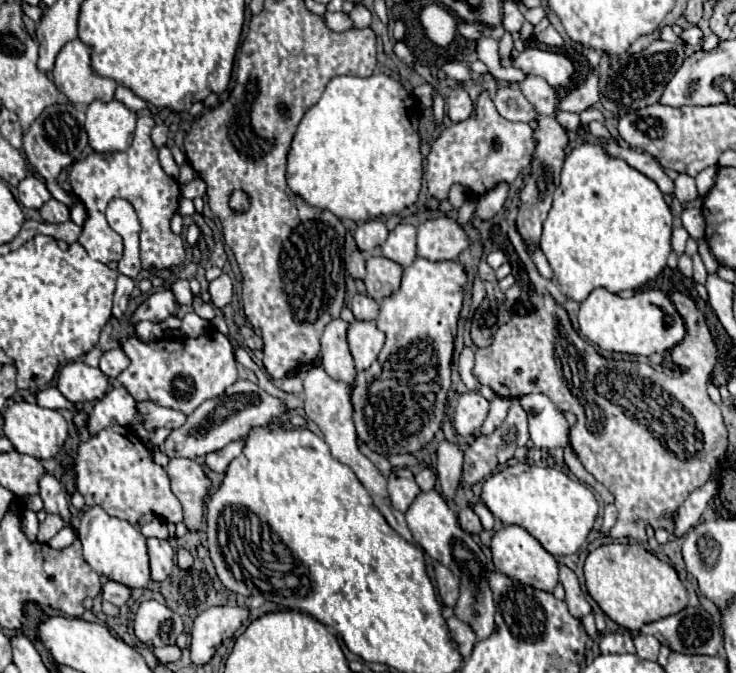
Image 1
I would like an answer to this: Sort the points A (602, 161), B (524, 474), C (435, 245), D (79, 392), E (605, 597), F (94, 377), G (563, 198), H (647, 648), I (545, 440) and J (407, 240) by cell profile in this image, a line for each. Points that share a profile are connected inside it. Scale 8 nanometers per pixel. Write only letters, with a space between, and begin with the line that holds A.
A G
B
C
D F
E
H
I
J

